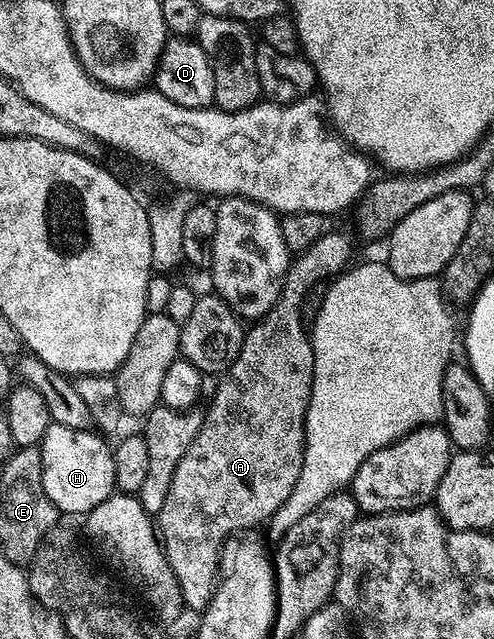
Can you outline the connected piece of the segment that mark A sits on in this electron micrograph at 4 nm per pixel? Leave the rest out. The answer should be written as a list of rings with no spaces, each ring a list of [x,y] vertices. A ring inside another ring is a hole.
[[[330,228],[327,229],[324,236],[320,236],[320,240],[316,240],[316,244],[312,244],[312,248],[308,248],[303,254],[297,255],[291,261],[290,267],[286,270],[286,277],[282,279],[282,291],[276,300],[276,304],[272,304],[272,308],[268,308],[268,312],[264,317],[257,319],[247,329],[246,339],[240,348],[240,356],[236,356],[232,368],[221,375],[219,382],[222,383],[215,388],[214,399],[211,400],[210,407],[205,407],[200,432],[196,432],[196,440],[192,440],[188,452],[184,452],[183,459],[176,466],[176,476],[172,478],[172,488],[168,490],[168,500],[164,502],[164,508],[161,513],[156,516],[156,526],[160,531],[162,548],[166,551],[166,559],[178,581],[183,603],[189,609],[191,606],[195,612],[205,610],[206,605],[212,600],[214,587],[220,577],[222,553],[228,539],[239,532],[249,531],[246,530],[249,526],[258,526],[261,522],[262,525],[269,523],[270,518],[280,508],[280,504],[284,504],[284,500],[288,500],[288,496],[292,496],[292,488],[296,488],[296,480],[300,480],[300,468],[304,464],[304,448],[306,447],[306,413],[308,412],[312,380],[314,379],[314,344],[311,335],[308,333],[307,323],[302,316],[302,301],[305,293],[308,292],[308,288],[312,288],[312,284],[316,284],[317,281],[333,280],[343,273],[351,265],[350,257],[353,254],[353,240],[344,231]]]

